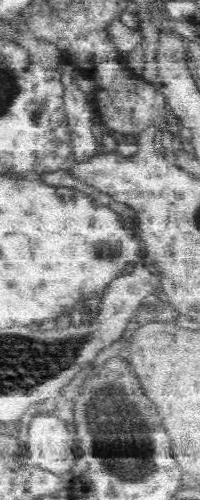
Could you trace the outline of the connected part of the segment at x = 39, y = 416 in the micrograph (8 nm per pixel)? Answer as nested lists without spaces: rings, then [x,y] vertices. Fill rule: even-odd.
[[[39,408],[29,421],[27,459],[53,473],[69,472],[76,460],[75,439],[65,420]]]

